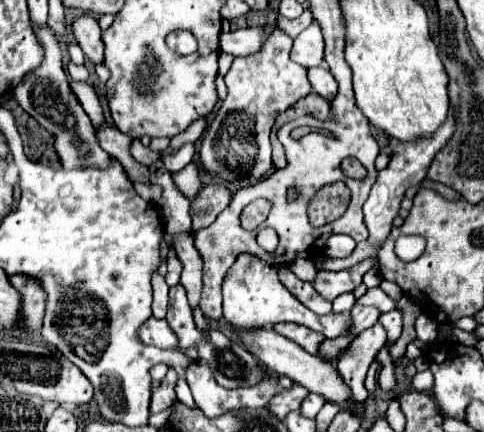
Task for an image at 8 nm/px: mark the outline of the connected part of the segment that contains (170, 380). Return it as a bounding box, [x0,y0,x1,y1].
[150,368,176,414]

